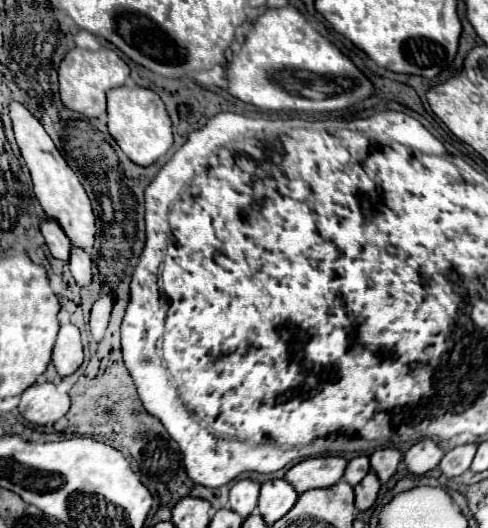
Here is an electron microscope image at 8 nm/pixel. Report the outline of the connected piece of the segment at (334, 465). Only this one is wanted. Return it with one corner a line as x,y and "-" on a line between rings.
340,456
308,458
298,462
286,472
286,480
294,486
298,494
314,488
334,486
344,476
344,466
348,462

